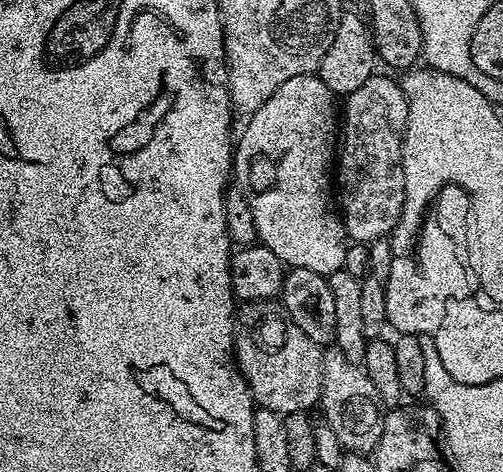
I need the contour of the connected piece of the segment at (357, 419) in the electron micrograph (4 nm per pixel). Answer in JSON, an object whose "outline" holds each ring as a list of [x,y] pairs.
{"outline":[[[334,343],[325,346],[321,355],[323,373],[320,409],[324,411],[325,422],[336,432],[336,437],[343,446],[358,451],[366,449],[364,447],[368,445],[374,447],[379,443],[383,418],[373,383],[363,368],[351,365]]]}

